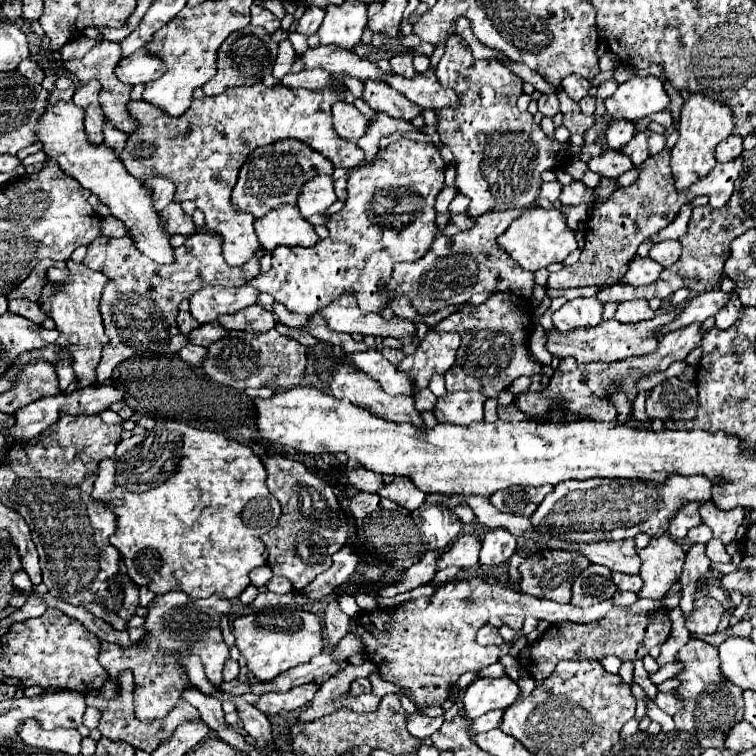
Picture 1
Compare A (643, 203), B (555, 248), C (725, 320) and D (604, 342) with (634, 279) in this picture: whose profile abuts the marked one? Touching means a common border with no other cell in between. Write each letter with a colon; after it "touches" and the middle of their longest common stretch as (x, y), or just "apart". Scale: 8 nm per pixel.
A: touches (627, 269)
B: apart
C: apart
D: apart

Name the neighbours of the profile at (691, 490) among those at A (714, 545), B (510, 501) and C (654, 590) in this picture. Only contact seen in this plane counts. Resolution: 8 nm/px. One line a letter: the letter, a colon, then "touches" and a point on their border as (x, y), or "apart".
A: apart
B: touches (542, 501)
C: touches (658, 536)

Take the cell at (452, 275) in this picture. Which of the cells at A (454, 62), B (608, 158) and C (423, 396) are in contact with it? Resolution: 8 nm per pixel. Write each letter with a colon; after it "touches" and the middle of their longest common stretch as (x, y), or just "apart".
A: touches (499, 210)
B: apart
C: apart

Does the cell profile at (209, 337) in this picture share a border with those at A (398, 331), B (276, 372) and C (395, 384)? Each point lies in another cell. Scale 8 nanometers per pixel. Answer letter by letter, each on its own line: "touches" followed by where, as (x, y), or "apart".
A: apart
B: touches (220, 339)
C: apart

